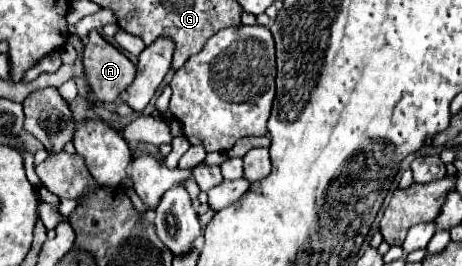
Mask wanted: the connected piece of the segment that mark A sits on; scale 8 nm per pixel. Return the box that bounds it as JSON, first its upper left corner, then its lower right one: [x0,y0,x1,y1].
[83,32,137,102]

